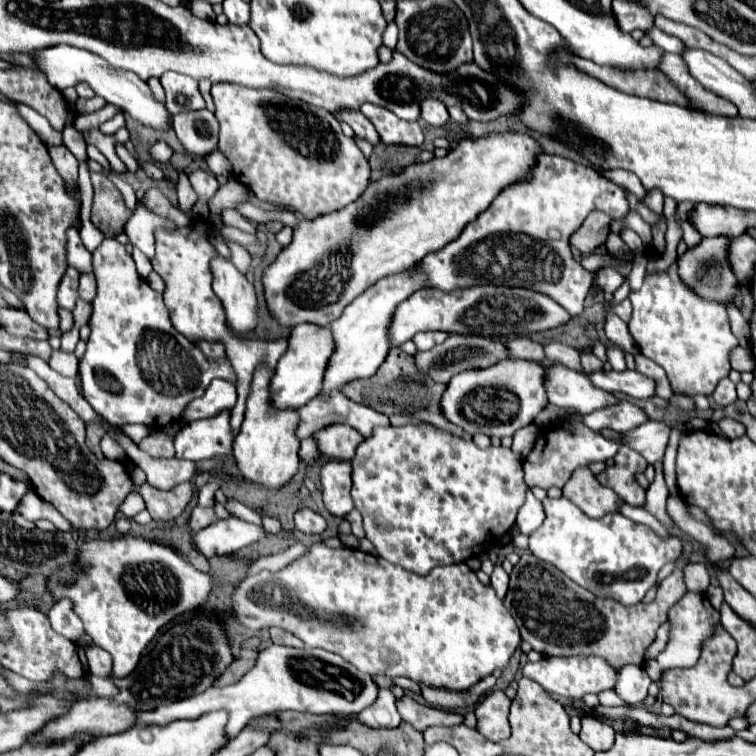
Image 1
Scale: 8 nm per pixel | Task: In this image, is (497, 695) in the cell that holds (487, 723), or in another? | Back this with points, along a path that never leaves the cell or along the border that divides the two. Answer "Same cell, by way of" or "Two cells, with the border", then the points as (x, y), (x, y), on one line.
Same cell, by way of (491, 723), (488, 705)

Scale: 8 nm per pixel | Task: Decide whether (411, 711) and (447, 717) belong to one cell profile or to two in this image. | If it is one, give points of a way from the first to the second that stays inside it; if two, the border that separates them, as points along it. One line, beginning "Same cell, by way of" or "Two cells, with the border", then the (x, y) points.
Same cell, by way of (421, 709)

